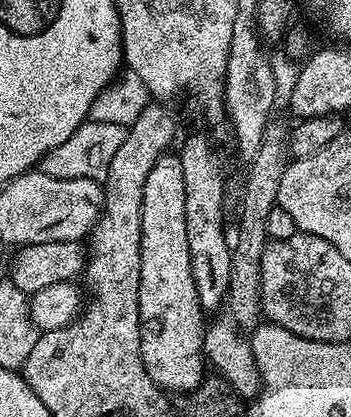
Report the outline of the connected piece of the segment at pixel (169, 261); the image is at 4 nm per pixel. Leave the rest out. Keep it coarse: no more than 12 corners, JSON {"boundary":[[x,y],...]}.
{"boundary":[[184,170],[144,182],[140,354],[152,382],[204,379]]}

